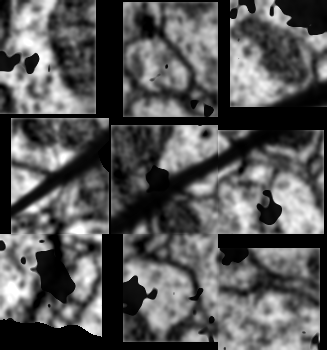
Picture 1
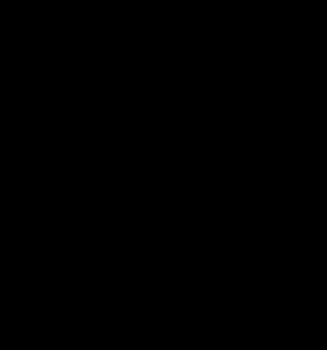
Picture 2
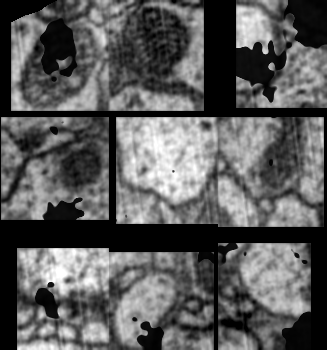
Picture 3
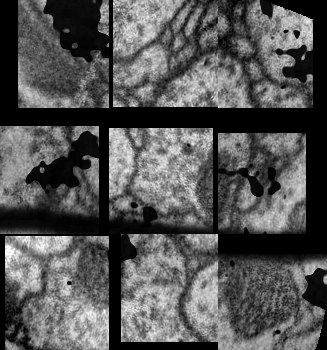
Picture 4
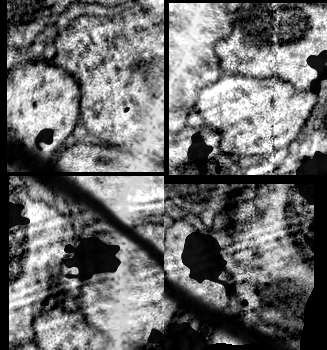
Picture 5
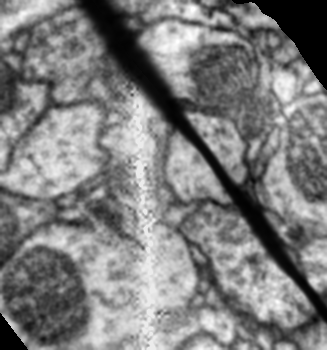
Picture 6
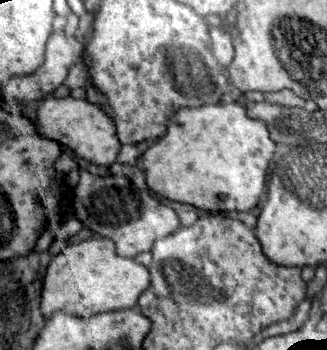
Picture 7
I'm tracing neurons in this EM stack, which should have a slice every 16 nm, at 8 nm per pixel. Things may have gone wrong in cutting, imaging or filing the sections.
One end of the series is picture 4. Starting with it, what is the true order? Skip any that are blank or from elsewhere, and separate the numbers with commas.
4, 5, 7, 6, 1, 3

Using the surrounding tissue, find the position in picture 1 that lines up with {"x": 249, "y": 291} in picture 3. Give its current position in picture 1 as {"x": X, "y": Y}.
{"x": 31, "y": 213}

